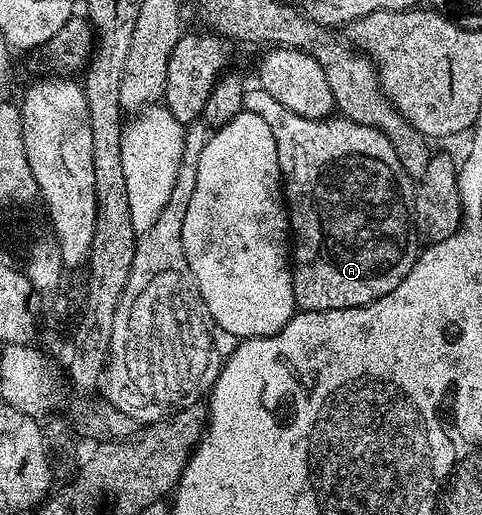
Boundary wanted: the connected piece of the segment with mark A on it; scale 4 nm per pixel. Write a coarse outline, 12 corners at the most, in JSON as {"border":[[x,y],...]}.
{"border":[[244,112],[275,135],[306,313],[395,291],[415,181],[374,125]]}

